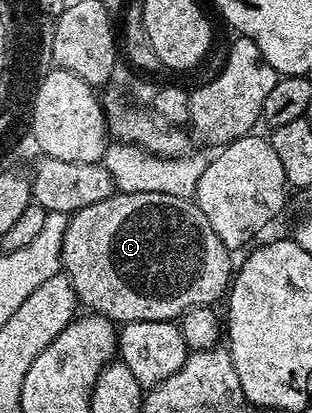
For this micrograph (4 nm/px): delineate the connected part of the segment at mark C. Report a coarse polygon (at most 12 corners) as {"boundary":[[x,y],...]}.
{"boundary":[[113,192],[60,265],[111,322],[215,307],[233,255],[195,201]]}

